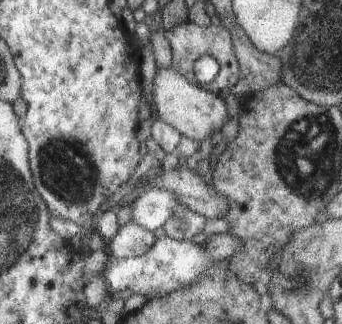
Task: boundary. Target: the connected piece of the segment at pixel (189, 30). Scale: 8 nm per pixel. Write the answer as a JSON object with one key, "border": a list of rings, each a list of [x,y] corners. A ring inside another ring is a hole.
{"border":[[[184,22],[183,24],[176,24],[172,26],[170,31],[166,33],[166,39],[170,42],[170,47],[173,53],[172,67],[180,72],[188,82],[197,84],[199,87],[204,88],[207,92],[226,95],[238,82],[240,76],[240,64],[238,58],[234,54],[234,46],[232,46],[232,36],[230,32],[219,24],[212,24],[206,28],[198,26],[194,22]],[[208,54],[214,56],[220,64],[220,72],[210,84],[197,83],[196,76],[194,76],[194,62],[199,57]]]}

